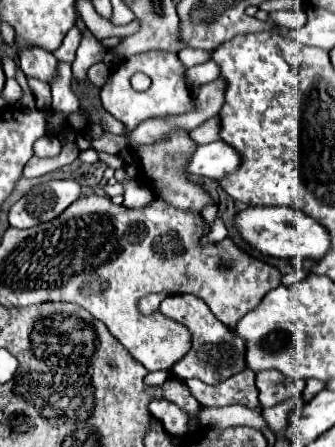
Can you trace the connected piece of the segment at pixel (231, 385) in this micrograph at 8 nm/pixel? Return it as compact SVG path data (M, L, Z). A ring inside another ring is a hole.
M244 369L238 375L232 375L226 381L220 381L218 385L206 385L198 379L185 381L196 401L210 407L226 407L226 405L246 405L246 407L258 407L258 389L254 383L254 373L250 369Z

